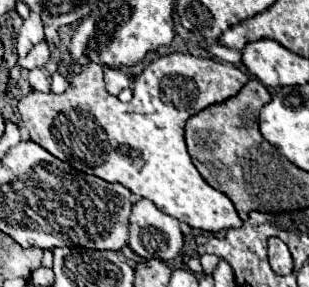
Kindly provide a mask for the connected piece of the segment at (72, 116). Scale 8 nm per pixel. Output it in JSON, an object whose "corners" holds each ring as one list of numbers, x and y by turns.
{"corners":[[167,54,167,56,155,58,139,74,139,78,135,78,131,102,121,104,113,94,107,94,107,90,103,88,103,76,101,76,99,64,89,62,87,66,81,68,79,74,69,74,71,64,61,62,57,70,69,76,69,84,71,84,69,90,65,90,63,94,31,92,18,102,17,107,23,126,27,128,29,138,33,142,37,142,55,158,69,162,73,168,85,174,95,174,105,182,121,182,133,194,151,200,159,210,177,218,179,222,189,224,191,228,219,232,227,228,239,228,243,224,241,218,237,216,233,202,223,192,211,188,193,166,185,146,183,126,189,116,201,112,211,104,225,102,227,98,235,96,243,88,243,84,249,80,247,74,243,74,233,64,217,62,213,58,197,58,191,54]]}

